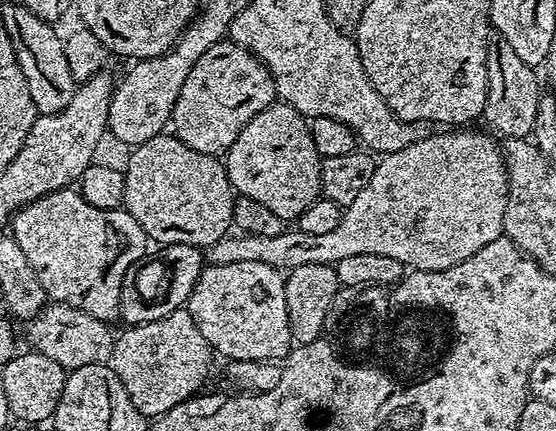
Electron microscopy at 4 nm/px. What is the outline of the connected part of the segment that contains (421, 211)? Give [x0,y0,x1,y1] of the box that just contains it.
[232,131,508,271]

